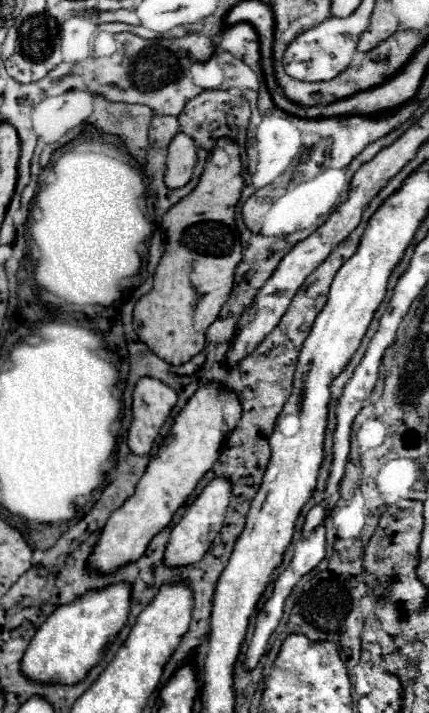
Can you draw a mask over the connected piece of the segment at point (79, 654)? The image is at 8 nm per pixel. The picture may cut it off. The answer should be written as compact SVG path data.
M112 584L104 590L86 592L72 604L56 608L56 612L36 630L20 662L20 672L28 674L28 678L36 678L36 682L64 682L64 686L84 680L86 674L104 658L104 650L126 624L128 610L128 584Z

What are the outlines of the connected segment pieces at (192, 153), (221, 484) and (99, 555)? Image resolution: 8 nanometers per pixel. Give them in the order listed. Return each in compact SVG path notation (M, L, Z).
M178 132L168 146L164 182L168 188L180 188L192 178L196 164L196 144L184 132Z
M226 478L212 480L202 494L194 500L194 504L188 508L188 512L182 516L182 520L172 528L170 540L166 544L164 552L164 566L188 566L200 562L200 558L206 554L208 546L220 532L226 516L226 508L230 502L230 482Z
M218 384L202 386L188 400L184 410L176 416L164 446L150 460L144 476L136 484L136 492L116 512L112 512L102 528L100 538L92 548L92 558L88 558L88 566L92 566L92 570L112 574L120 570L120 566L136 562L144 556L150 540L170 524L174 512L188 500L202 476L214 466L230 430L236 428L240 416L242 408L238 396L222 390Z

